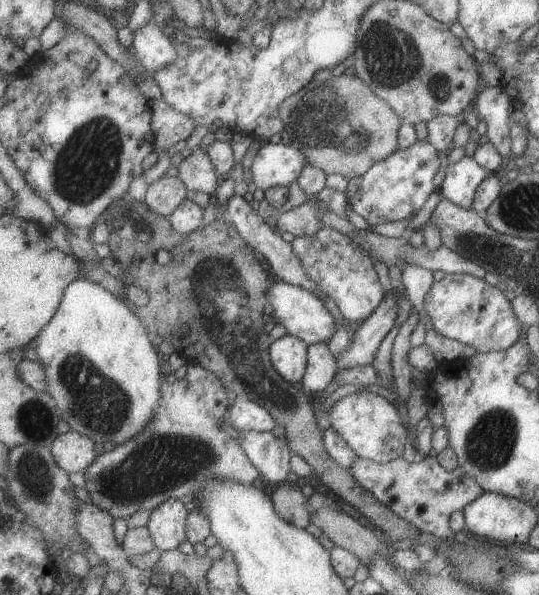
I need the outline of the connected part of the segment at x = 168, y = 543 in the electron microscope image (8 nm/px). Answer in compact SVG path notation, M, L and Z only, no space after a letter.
M170 498L152 511L148 521L155 545L161 550L173 550L188 541L188 509L182 500Z

